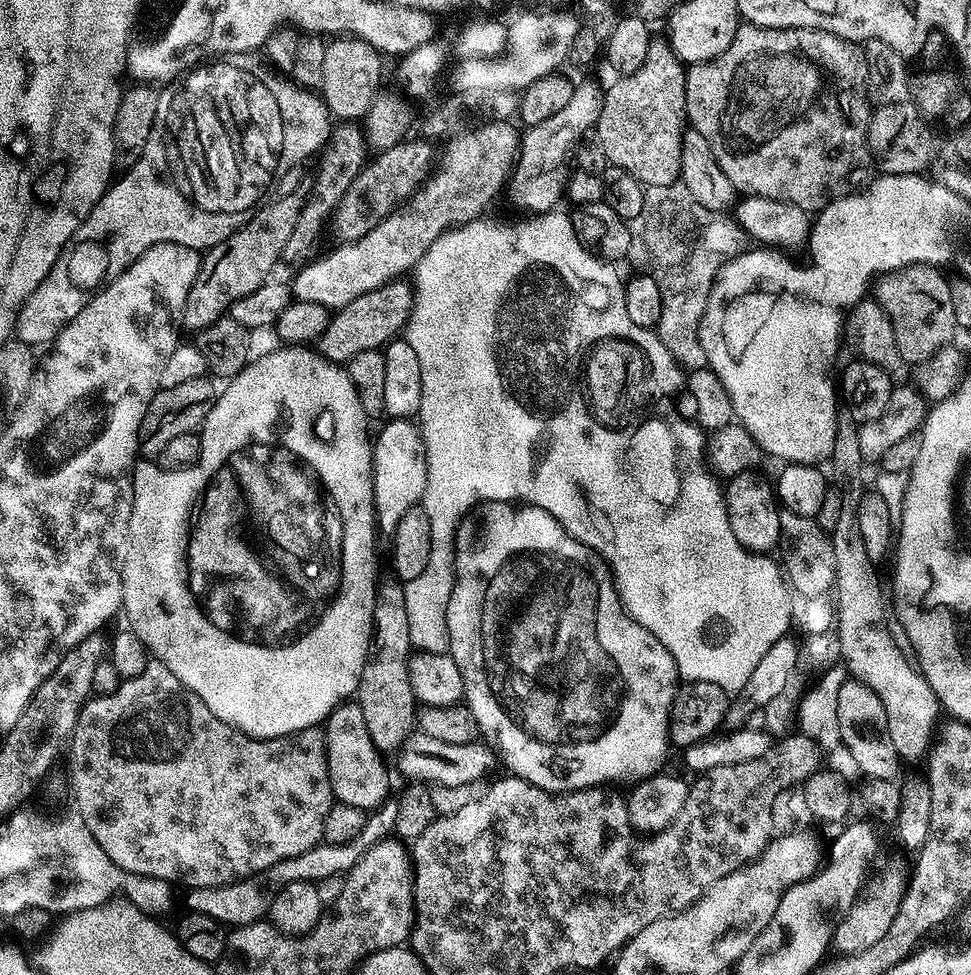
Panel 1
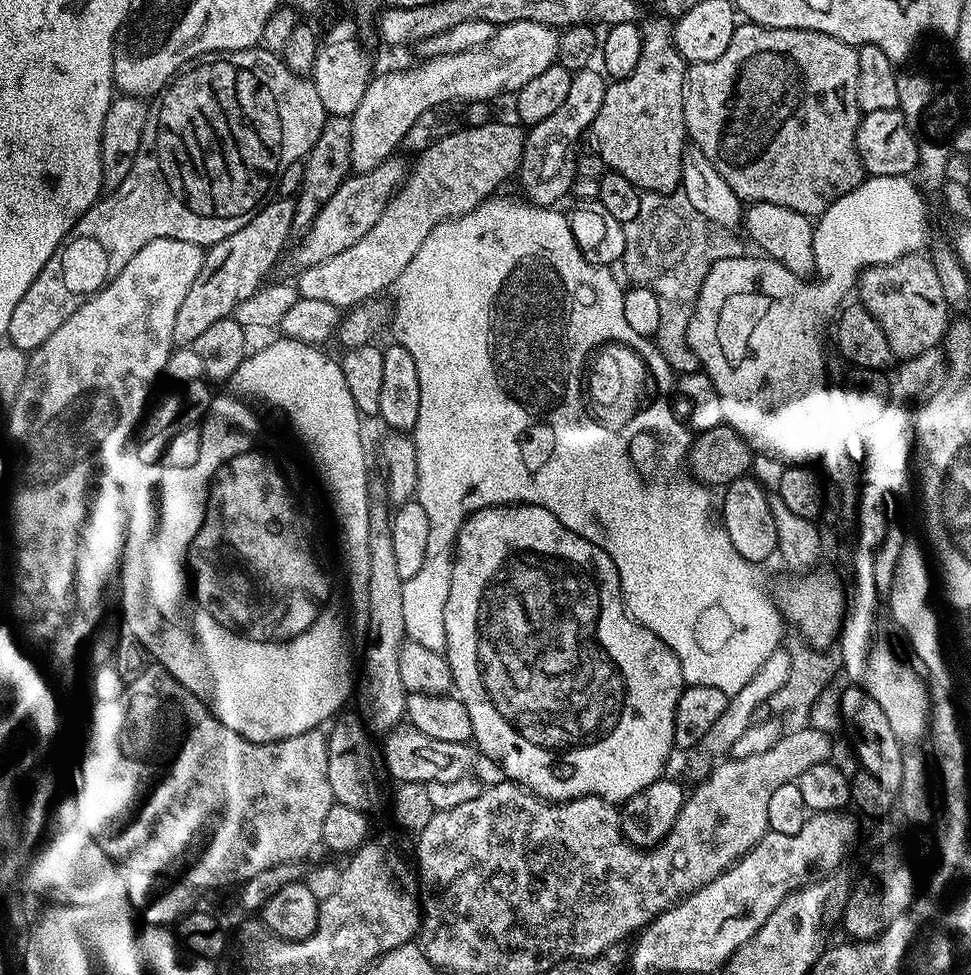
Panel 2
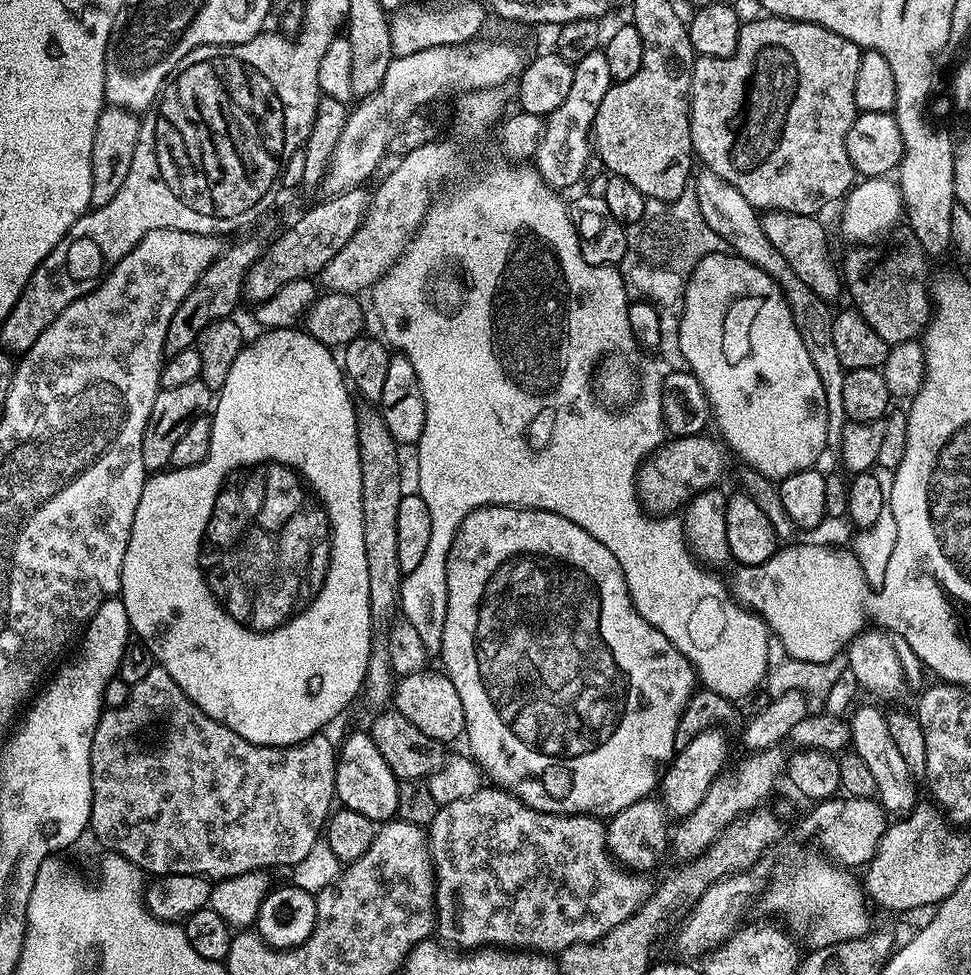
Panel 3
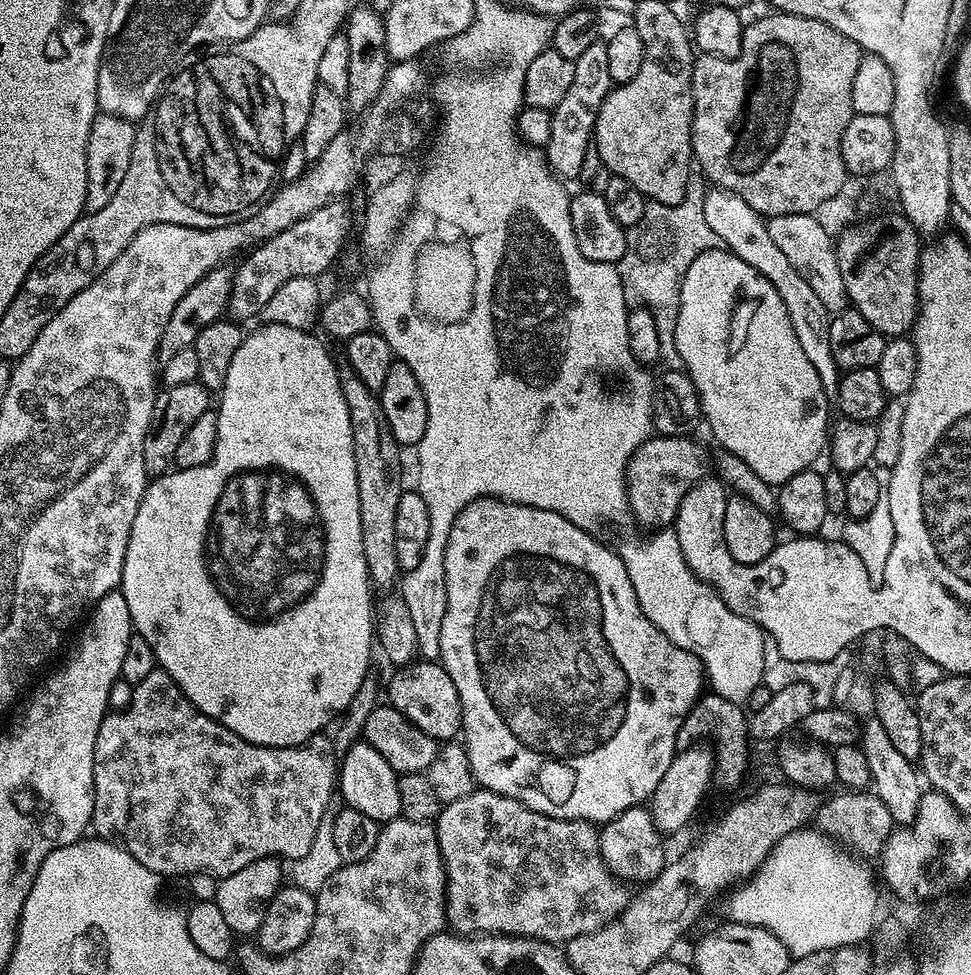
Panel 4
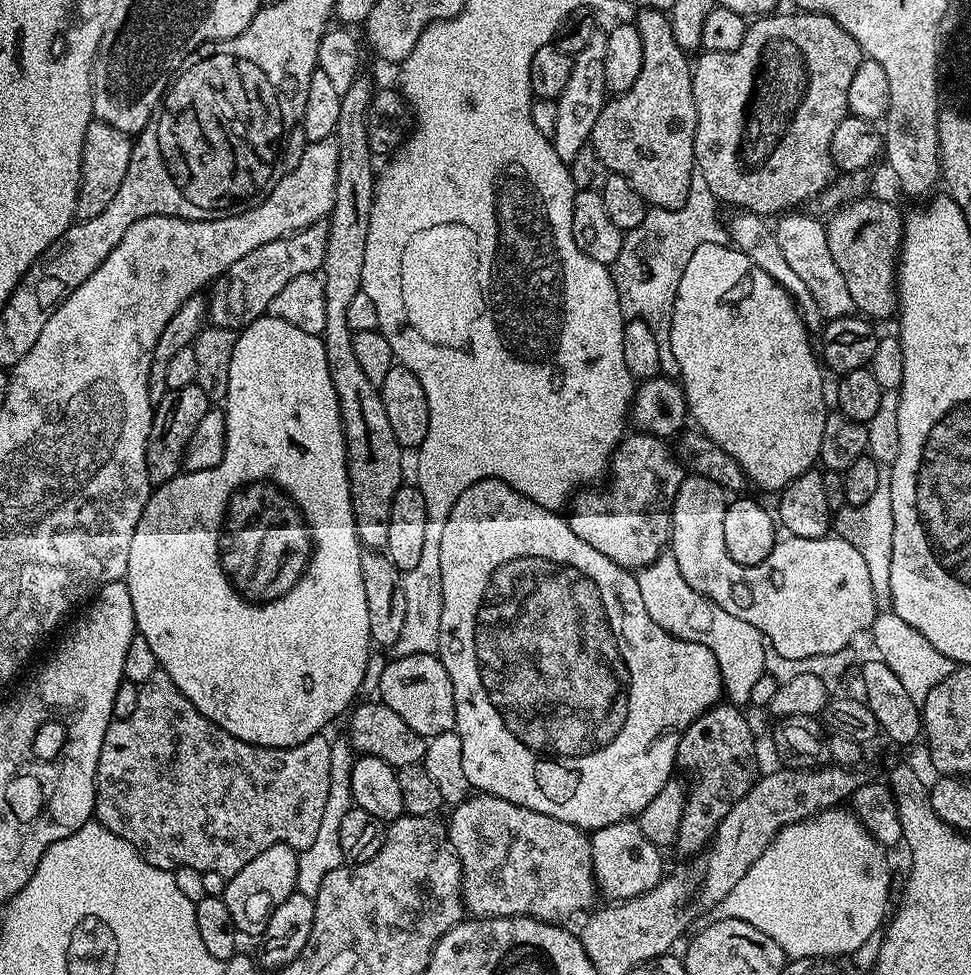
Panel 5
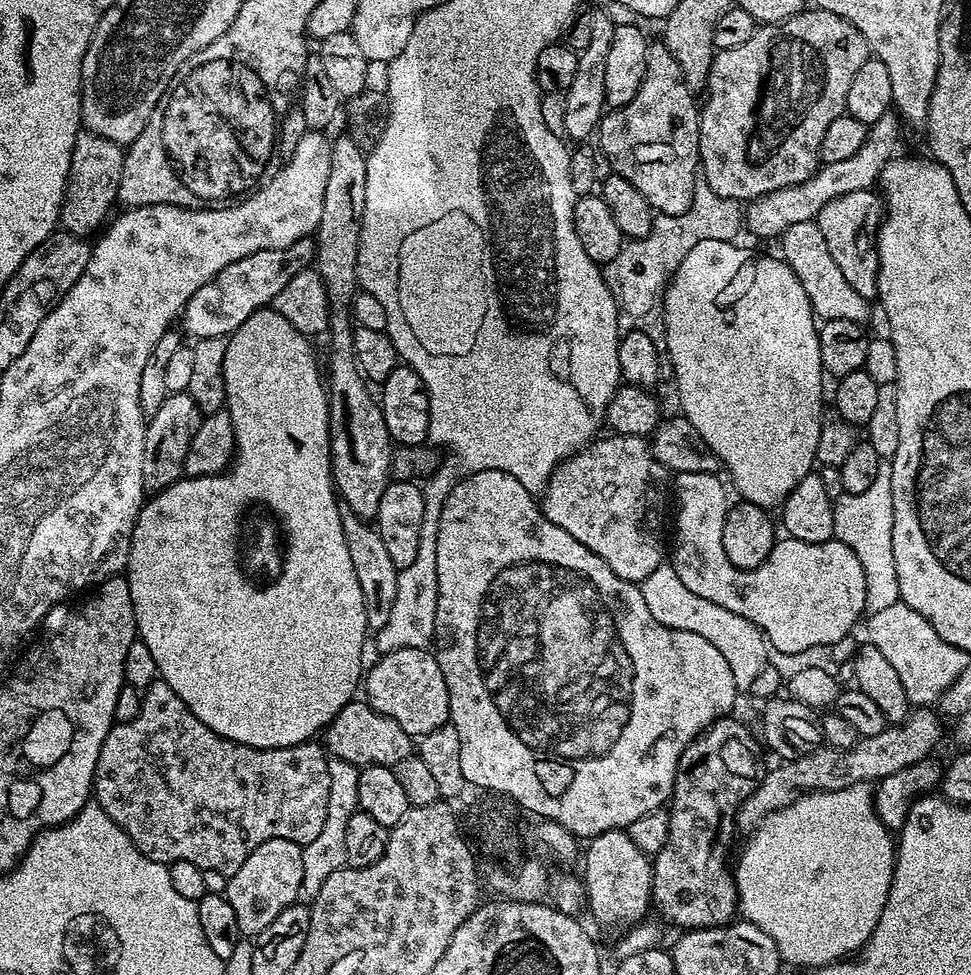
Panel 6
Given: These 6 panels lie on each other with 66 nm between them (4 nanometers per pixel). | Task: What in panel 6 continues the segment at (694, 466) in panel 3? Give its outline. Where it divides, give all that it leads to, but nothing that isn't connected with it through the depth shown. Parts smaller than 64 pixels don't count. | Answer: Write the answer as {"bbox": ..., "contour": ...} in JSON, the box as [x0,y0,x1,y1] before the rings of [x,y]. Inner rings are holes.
{"bbox":[542,436,670,582],"contour":[[[606,436],[569,456],[555,468],[542,493],[542,511],[554,526],[562,526],[570,538],[578,538],[586,550],[598,554],[618,578],[642,582],[650,574],[659,572],[666,560],[664,519],[670,516],[670,473],[658,458],[654,458],[652,445],[645,437]]]}

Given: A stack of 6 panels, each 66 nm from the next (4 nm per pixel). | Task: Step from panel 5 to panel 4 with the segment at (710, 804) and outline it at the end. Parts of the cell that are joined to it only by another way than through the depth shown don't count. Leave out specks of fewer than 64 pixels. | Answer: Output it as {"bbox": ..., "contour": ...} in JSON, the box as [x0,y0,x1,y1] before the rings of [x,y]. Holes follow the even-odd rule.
{"bbox":[676,694,750,788],"contour":[[[715,694],[701,695],[696,705],[688,711],[682,726],[678,730],[676,739],[677,749],[683,750],[701,742],[708,741],[714,745],[714,784],[720,788],[736,788],[744,780],[744,775],[748,772],[748,744],[750,745],[750,720],[745,709],[739,704],[730,702],[726,698]]]}

